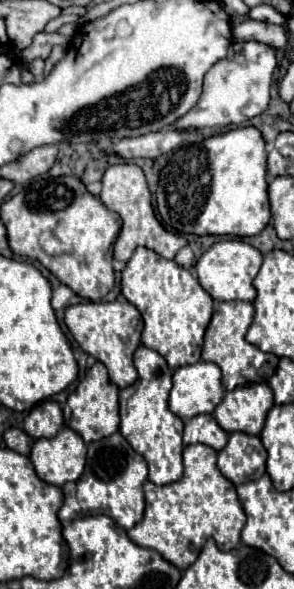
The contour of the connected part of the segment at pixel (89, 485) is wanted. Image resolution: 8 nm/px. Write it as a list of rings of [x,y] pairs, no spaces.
[[[120,432],[88,444],[88,458],[82,476],[76,482],[68,482],[64,492],[64,506],[58,512],[60,522],[86,518],[86,516],[110,516],[124,530],[130,530],[136,522],[142,520],[144,514],[144,492],[142,484],[148,478],[146,460],[134,452],[134,448],[124,440]]]

